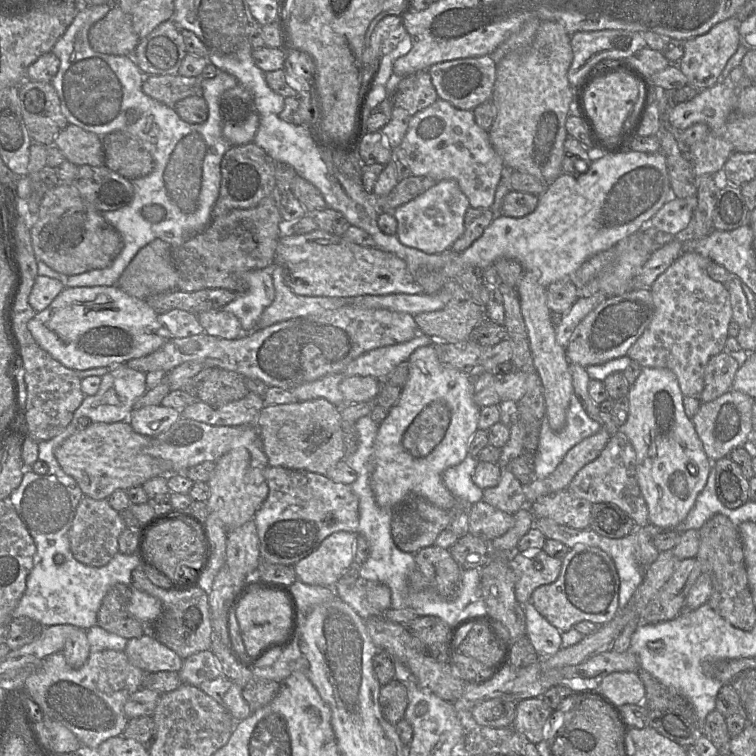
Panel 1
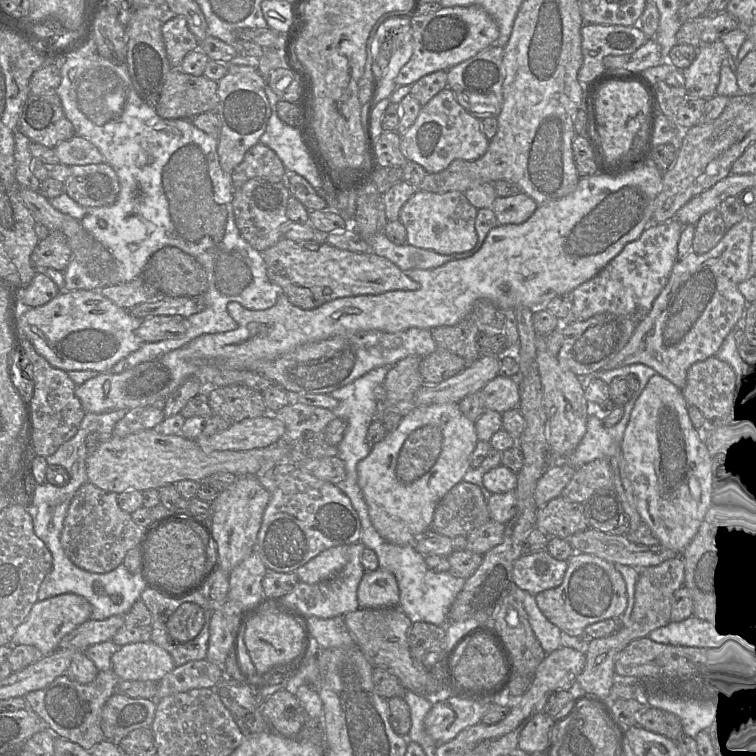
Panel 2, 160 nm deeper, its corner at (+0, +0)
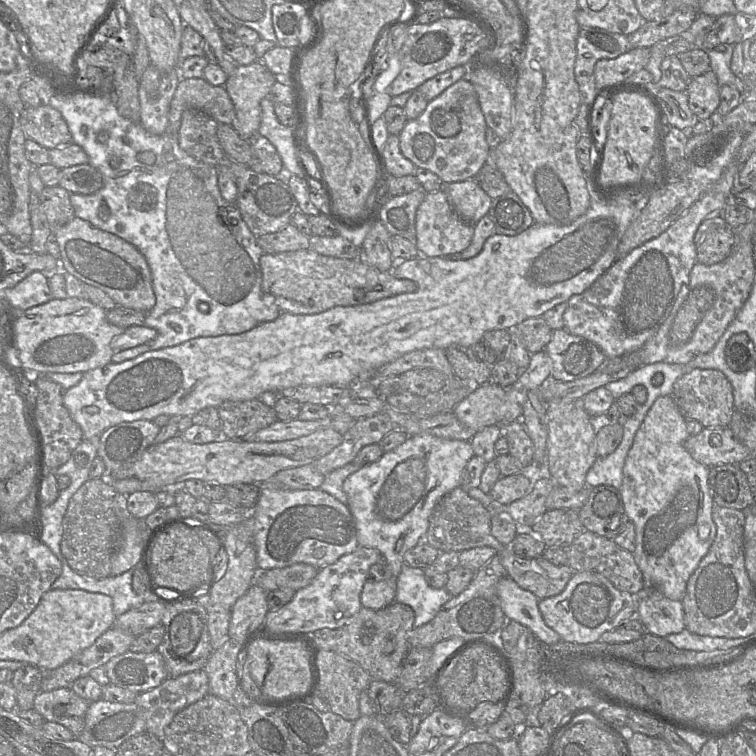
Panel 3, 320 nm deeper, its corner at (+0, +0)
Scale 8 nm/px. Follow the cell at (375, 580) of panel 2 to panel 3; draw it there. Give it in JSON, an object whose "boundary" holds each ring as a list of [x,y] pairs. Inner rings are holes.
{"boundary":[[[429,434],[408,436],[406,441],[395,449],[383,453],[376,462],[363,466],[343,483],[349,508],[356,527],[359,547],[377,549],[389,566],[392,577],[384,581],[367,579],[360,595],[361,605],[371,610],[383,609],[395,601],[396,582],[405,553],[422,542],[429,526],[430,515],[438,501],[453,489],[460,487],[464,468],[474,456],[470,441],[438,438]]]}

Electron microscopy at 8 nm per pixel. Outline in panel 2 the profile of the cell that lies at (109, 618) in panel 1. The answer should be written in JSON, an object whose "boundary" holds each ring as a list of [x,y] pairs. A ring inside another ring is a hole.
{"boundary":[[[142,600],[136,601],[124,614],[124,624],[115,633],[112,641],[119,647],[131,643],[151,641],[152,616]]]}

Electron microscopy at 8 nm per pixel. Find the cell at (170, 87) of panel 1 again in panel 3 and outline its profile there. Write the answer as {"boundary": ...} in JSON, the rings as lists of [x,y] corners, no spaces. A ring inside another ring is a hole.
{"boundary":[[[183,78],[171,101],[166,132],[178,134],[182,113],[188,108],[198,109],[218,123],[231,125],[235,108],[224,86],[213,86],[204,78]]]}

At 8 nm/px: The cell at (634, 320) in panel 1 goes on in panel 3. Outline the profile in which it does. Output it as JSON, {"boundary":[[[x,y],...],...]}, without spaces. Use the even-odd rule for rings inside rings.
{"boundary":[[[566,329],[553,331],[545,351],[551,359],[550,379],[559,381],[573,381],[589,376],[600,369],[607,359],[593,342],[573,335]]]}

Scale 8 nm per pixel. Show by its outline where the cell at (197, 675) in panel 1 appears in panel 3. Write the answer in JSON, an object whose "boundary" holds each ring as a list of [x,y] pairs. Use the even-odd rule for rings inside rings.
{"boundary":[[[204,669],[165,679],[158,687],[139,693],[135,704],[146,719],[146,731],[162,739],[165,728],[177,713],[209,693]]]}

